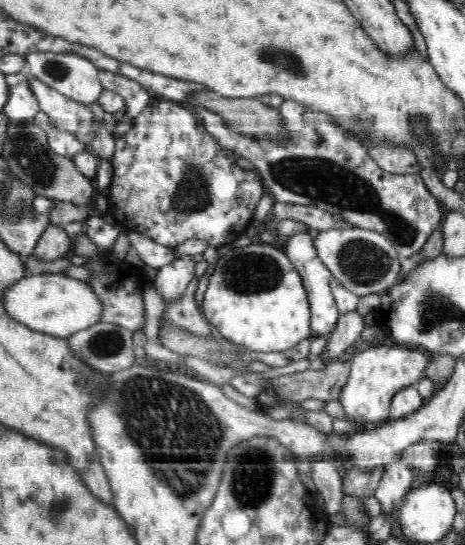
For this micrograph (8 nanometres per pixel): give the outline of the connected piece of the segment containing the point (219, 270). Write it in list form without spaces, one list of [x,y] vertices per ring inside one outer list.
[[[260,241],[237,248],[235,252],[229,252],[218,260],[208,281],[201,312],[216,328],[215,332],[219,336],[257,352],[281,352],[293,348],[305,338],[314,337],[310,327],[311,313],[307,289],[301,280],[301,273],[291,264],[285,251]]]

